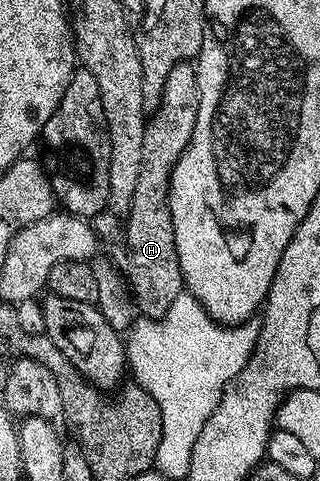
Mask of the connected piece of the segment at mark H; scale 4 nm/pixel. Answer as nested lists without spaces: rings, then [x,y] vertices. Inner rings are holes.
[[[187,61],[178,63],[172,69],[172,73],[168,73],[168,81],[164,81],[164,89],[162,95],[158,99],[158,106],[153,112],[152,118],[146,124],[146,132],[144,133],[144,157],[140,157],[140,178],[136,181],[136,193],[132,193],[130,198],[130,212],[124,216],[126,223],[126,263],[130,266],[129,288],[133,295],[133,300],[137,310],[141,312],[147,319],[160,319],[166,314],[168,305],[172,305],[172,301],[176,301],[176,297],[183,291],[184,284],[182,282],[182,274],[180,273],[180,261],[176,257],[176,237],[172,233],[172,213],[170,212],[170,174],[176,165],[176,161],[182,156],[182,151],[188,145],[188,141],[192,137],[192,133],[196,129],[196,117],[198,116],[198,72],[193,62]]]

